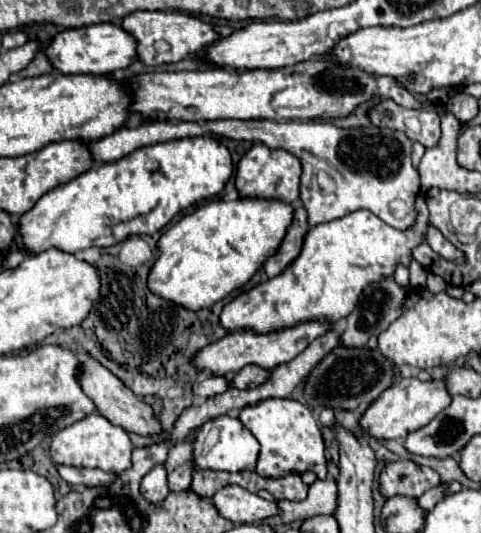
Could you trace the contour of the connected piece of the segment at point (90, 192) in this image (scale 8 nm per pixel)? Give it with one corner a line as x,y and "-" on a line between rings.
212,135
146,145
126,155
124,159
118,159
116,163
94,165
76,179
48,191
28,213
20,217
20,237
30,253
40,253
50,247
66,253
76,253
90,247
112,247
124,241
128,235
154,235
164,229
182,209
218,195
232,177
232,173
234,165
228,147

